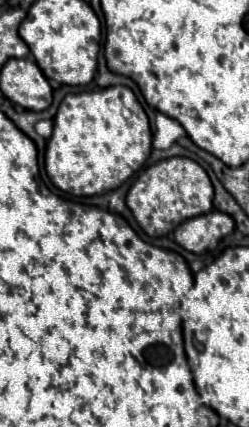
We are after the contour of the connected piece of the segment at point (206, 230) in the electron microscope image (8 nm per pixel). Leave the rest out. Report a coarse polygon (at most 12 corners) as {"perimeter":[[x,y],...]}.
{"perimeter":[[213,210],[175,228],[175,242],[193,254],[217,248],[233,218]]}

